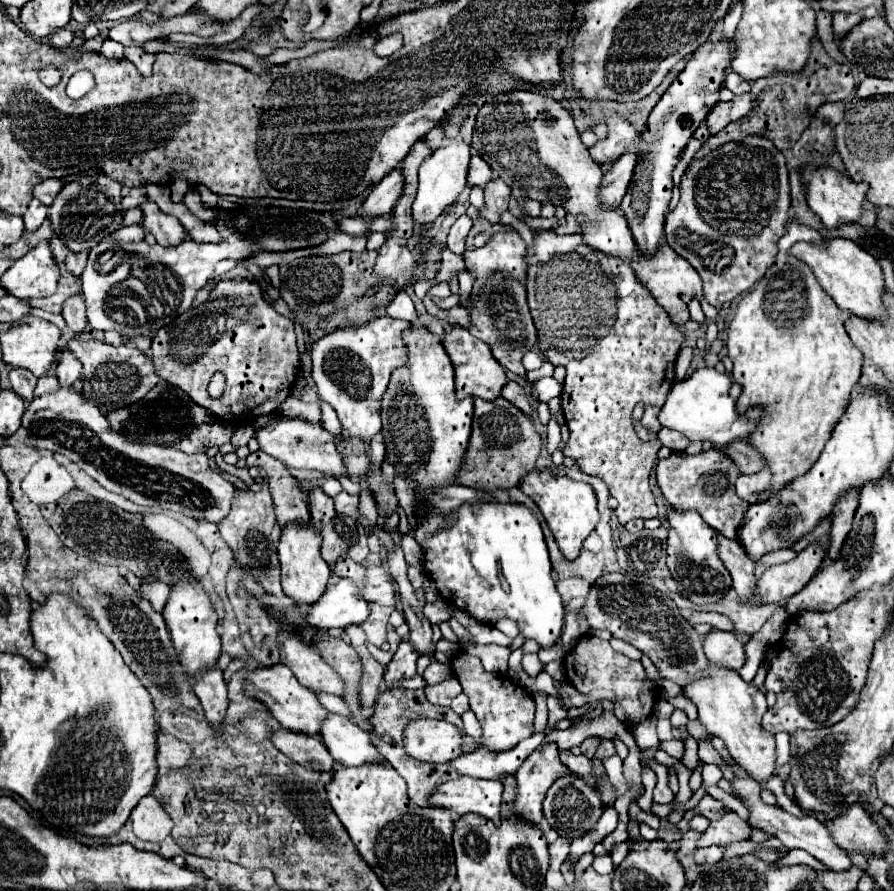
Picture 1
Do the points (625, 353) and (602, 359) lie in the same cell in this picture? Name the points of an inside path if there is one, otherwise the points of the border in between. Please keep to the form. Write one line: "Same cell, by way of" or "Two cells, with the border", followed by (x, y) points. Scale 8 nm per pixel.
Same cell, by way of (614, 354)

